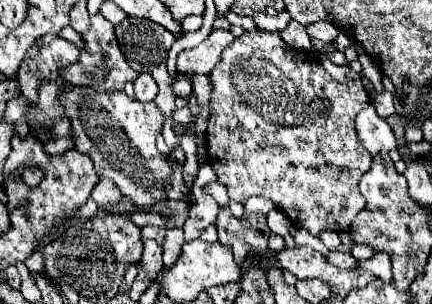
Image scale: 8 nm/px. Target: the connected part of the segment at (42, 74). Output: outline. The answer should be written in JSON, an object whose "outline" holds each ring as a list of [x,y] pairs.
{"outline":[[[50,33],[50,35],[42,37],[40,51],[34,57],[24,59],[18,69],[16,77],[20,83],[22,95],[28,101],[36,101],[38,99],[38,85],[44,79],[56,81],[58,69],[78,61],[78,55],[80,55],[80,49],[76,45],[60,39],[58,35]]]}

